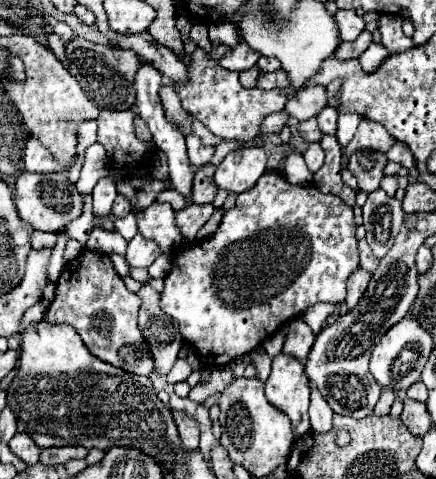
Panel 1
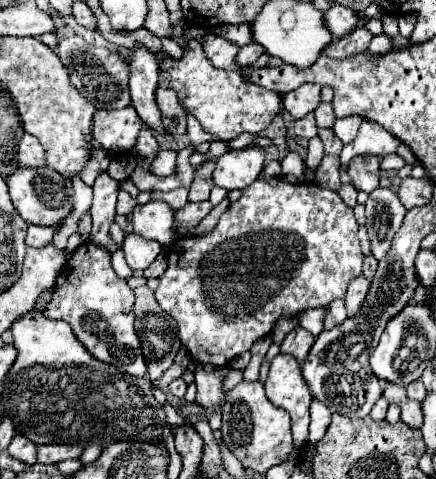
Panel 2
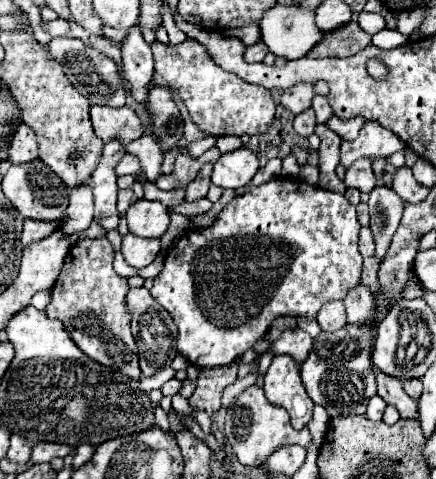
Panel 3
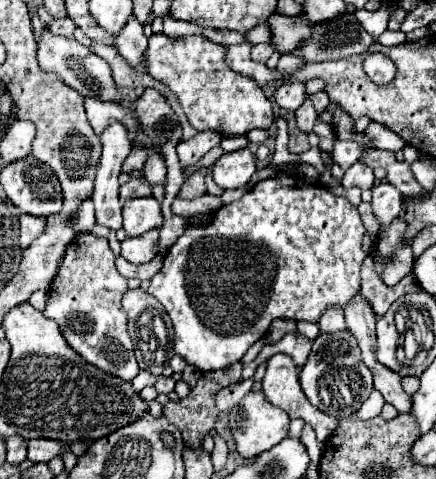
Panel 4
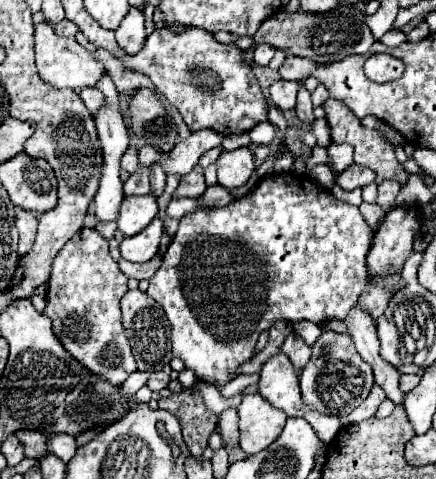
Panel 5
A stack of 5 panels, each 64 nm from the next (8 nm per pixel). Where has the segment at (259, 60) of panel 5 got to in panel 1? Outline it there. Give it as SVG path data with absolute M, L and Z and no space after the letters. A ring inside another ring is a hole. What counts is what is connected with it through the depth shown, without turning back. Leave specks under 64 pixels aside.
M242 42L236 48L232 48L226 58L220 60L220 66L224 66L226 70L242 72L242 70L252 68L258 62L258 58L260 58L260 54L254 48L248 48L248 44Z

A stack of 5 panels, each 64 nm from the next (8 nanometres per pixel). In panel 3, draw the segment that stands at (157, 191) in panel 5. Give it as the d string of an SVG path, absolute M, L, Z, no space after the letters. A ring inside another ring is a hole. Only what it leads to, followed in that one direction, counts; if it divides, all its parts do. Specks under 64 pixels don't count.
M140 136L138 140L130 142L126 146L126 150L130 154L136 154L140 156L140 166L146 174L148 180L156 180L158 176L162 176L162 158L164 158L164 152L160 150L160 146L156 144L156 140L152 136Z

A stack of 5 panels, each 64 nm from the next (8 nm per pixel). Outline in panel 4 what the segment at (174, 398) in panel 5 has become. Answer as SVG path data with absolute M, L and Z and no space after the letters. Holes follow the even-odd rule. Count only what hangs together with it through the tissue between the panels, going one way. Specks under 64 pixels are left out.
M238 362L238 364L234 364L234 366L230 366L230 368L224 370L208 372L200 377L198 384L190 390L190 394L188 394L186 398L178 398L176 402L170 400L170 402L164 406L164 414L168 416L168 420L170 420L174 426L178 426L178 430L182 432L184 442L186 442L190 448L200 448L202 442L204 442L204 438L206 438L206 434L208 434L208 432L214 428L214 424L216 424L218 410L214 408L212 396L220 389L234 384L234 382L238 382L240 376L242 376L242 362Z

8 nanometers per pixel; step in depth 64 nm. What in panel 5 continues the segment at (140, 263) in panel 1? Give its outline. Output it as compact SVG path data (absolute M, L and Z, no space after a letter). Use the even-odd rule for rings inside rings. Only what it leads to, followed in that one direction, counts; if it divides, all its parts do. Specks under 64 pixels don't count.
M156 216L156 220L152 220L152 224L144 228L144 232L138 232L136 236L124 238L120 242L122 258L130 262L148 262L150 258L154 258L158 250L160 236L162 236L162 220Z

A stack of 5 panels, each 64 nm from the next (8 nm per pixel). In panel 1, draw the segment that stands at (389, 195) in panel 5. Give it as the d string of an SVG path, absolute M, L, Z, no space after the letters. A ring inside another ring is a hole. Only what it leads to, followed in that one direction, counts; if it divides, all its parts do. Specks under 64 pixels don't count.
M378 188L376 192L368 194L362 212L364 212L366 242L376 258L384 258L404 222L402 204L398 198L388 196L384 190Z

